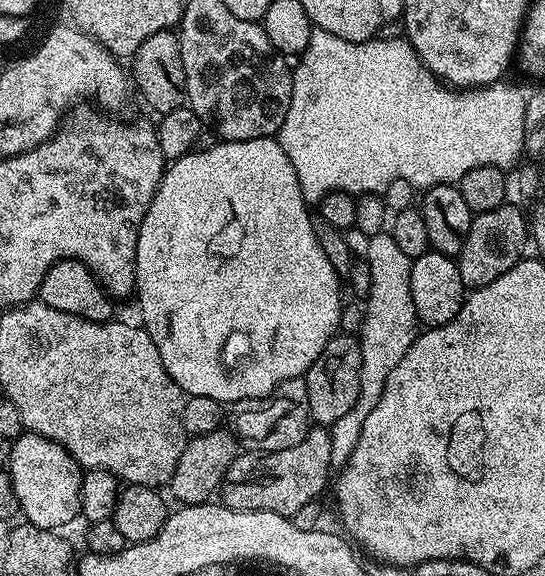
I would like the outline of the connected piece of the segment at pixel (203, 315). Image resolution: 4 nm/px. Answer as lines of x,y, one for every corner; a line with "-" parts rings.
270,137
249,141
221,140
218,147
210,147
210,151
187,153
185,157
171,162
165,168
164,178
160,181
145,218
141,221
137,241
134,297
140,300
140,313
144,316
142,328
148,332
150,339
154,339
154,347
158,347
158,355
162,355
162,363
170,379
174,379
176,386
183,389
188,397
206,395
210,399
218,399
221,403
255,401
257,397
273,393
284,381
303,377
314,363
314,359
322,355
322,347
326,347
326,343
330,343
330,339
336,336
341,328
342,277
334,271
334,267
330,267
330,259
326,259
326,251
322,251
312,226
313,214
308,213
308,209
310,205
302,195
294,163
286,159
286,151
282,151
279,140

